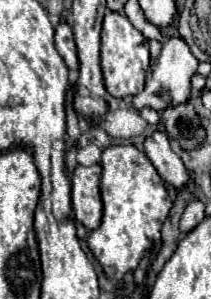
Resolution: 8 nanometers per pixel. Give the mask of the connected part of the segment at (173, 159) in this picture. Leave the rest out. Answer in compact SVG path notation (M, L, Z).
M154 132L152 136L148 136L144 142L144 150L146 150L146 156L150 158L150 162L154 164L154 168L158 170L160 178L166 184L170 184L176 192L180 192L188 186L190 176L180 160L180 156L172 150L168 136L164 132Z

